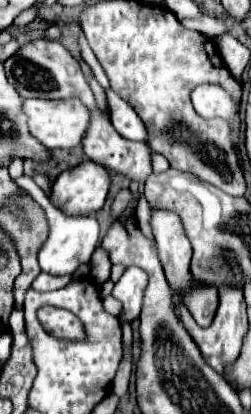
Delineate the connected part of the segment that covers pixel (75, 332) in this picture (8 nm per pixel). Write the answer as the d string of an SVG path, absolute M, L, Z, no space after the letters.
M42 306L38 310L38 320L58 340L70 340L70 342L86 340L86 330L82 328L82 322L68 310Z

